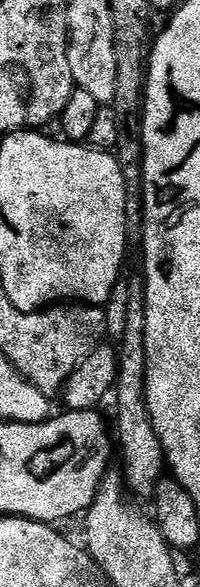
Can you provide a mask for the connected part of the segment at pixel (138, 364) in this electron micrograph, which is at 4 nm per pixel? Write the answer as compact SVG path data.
M136 287L132 290L132 302L130 303L129 318L126 331L118 345L118 356L120 359L120 374L116 380L114 390L114 401L116 397L116 441L120 444L120 453L124 456L124 469L122 476L125 486L133 498L140 497L155 498L158 483L166 476L166 458L162 439L158 439L158 431L154 431L154 423L150 419L148 410L148 392L146 391L146 315L144 314L144 291Z

